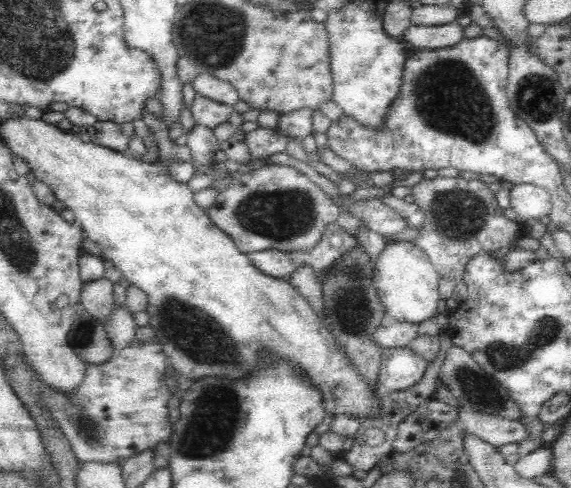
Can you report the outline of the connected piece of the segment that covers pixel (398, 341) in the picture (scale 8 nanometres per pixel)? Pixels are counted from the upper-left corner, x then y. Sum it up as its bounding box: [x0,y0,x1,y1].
[370,317,416,349]

